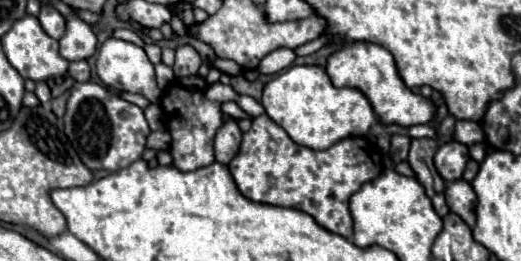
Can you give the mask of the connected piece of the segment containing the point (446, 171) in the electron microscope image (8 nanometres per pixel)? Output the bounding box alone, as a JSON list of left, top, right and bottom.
[435,140,469,182]

